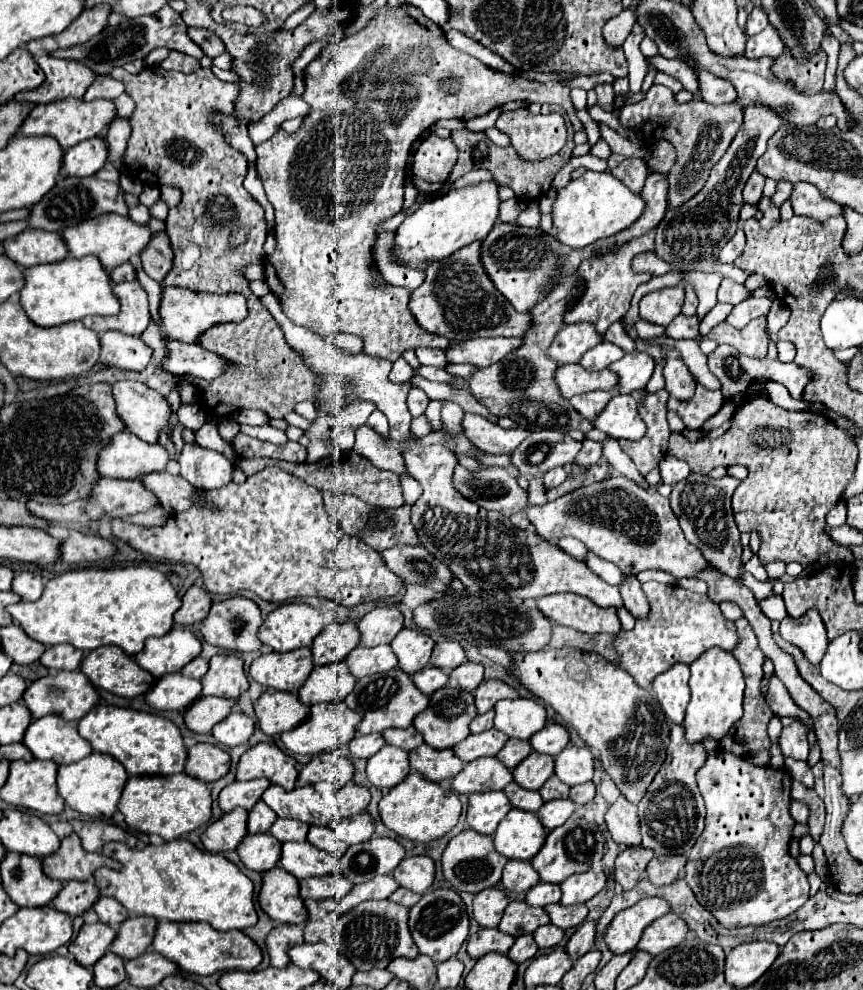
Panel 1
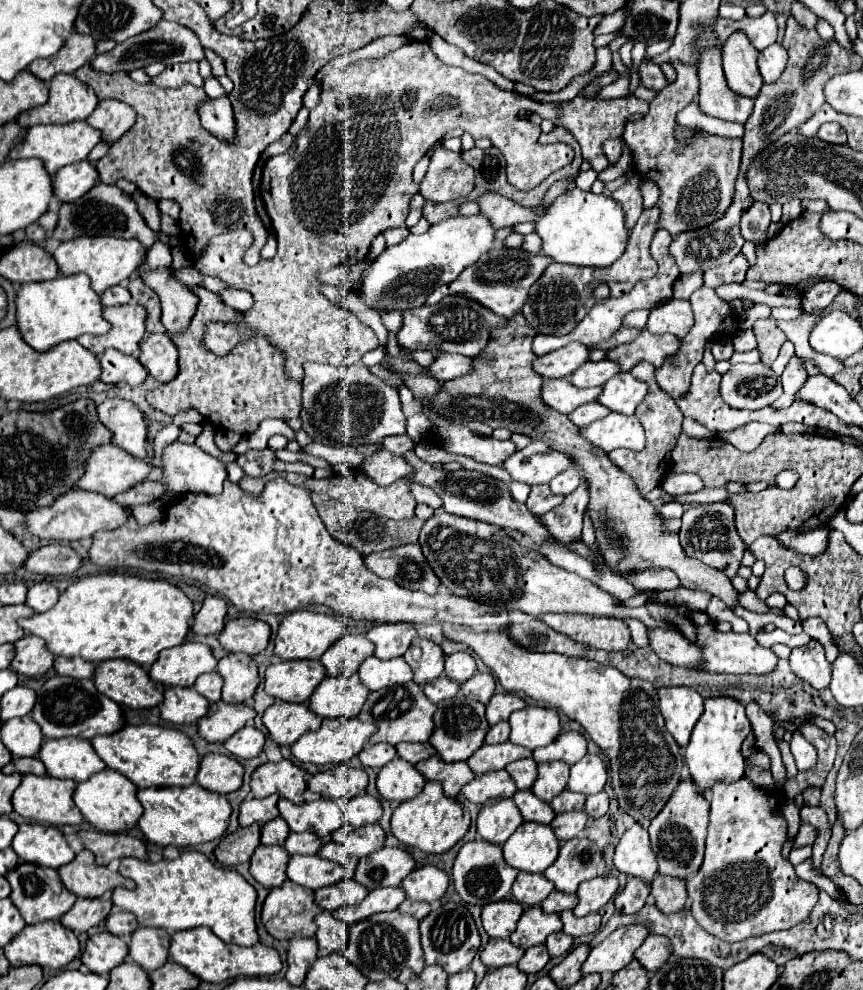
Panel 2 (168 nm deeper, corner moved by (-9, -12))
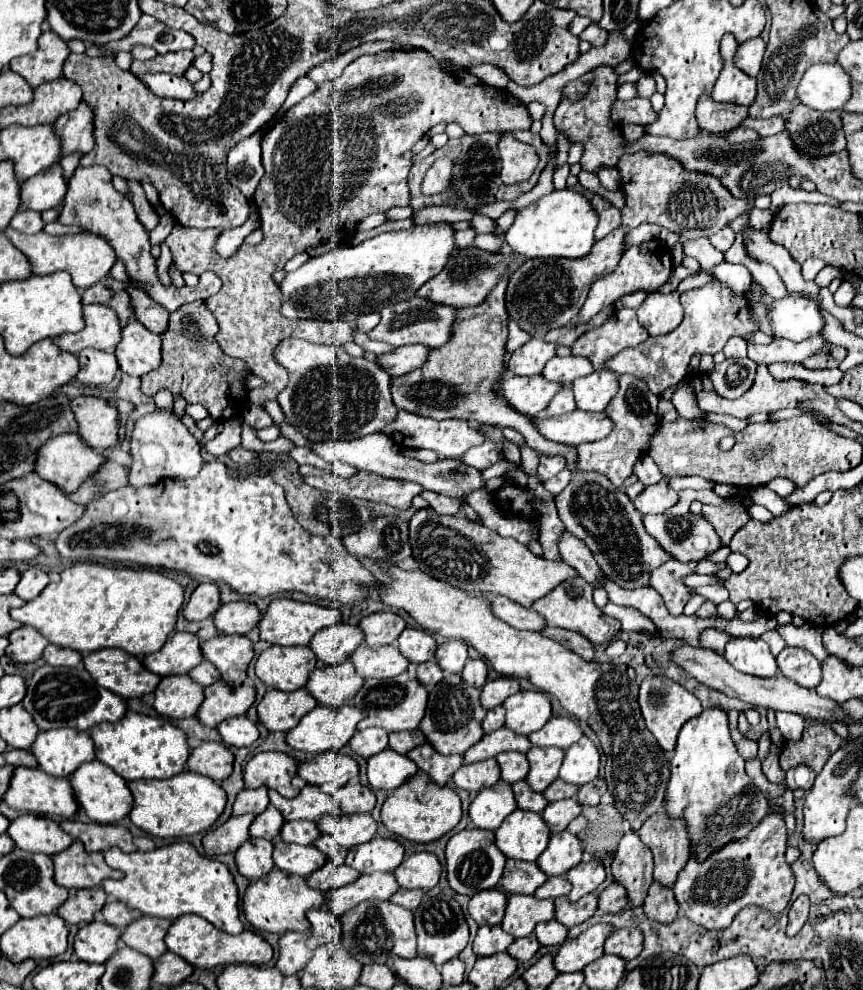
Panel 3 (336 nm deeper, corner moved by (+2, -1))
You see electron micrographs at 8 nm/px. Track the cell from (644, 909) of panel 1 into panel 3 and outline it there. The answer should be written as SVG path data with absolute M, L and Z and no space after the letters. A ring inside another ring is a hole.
M596 923L584 933L580 933L574 941L560 945L554 955L556 969L560 973L582 971L588 963L604 955L604 941L612 931L614 931L614 925Z

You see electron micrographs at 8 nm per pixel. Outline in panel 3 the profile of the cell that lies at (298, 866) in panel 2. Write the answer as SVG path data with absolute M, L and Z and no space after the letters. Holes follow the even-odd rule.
M280 839L274 841L274 863L278 869L308 877L326 863L326 855L314 845L292 845Z

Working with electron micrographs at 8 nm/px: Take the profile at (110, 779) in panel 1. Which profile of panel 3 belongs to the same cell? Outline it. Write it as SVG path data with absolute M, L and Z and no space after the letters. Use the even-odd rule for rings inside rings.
M94 759L94 761L88 761L88 763L80 765L68 779L72 783L72 789L74 789L74 795L76 795L78 803L84 807L84 811L88 813L88 817L92 821L96 821L96 823L116 823L116 821L124 819L126 815L130 815L134 799L132 799L132 793L126 785L126 781L112 767L104 765L102 761Z

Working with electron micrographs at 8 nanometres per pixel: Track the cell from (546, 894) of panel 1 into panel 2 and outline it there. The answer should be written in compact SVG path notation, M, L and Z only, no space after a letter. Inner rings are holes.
M553 890L545 900L543 900L543 912L551 914L551 912L563 912L563 910L573 910L577 906L577 894L567 894L567 892L559 892Z

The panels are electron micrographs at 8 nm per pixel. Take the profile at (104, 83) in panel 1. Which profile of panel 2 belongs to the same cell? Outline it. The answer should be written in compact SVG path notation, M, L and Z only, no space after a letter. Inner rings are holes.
M103 100L85 122L91 124L95 130L103 132L103 142L113 144L131 128L131 124L135 122L135 112L119 100Z

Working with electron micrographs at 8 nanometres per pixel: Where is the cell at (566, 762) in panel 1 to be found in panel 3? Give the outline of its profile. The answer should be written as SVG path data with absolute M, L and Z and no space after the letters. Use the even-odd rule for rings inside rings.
M582 737L564 753L564 763L560 767L560 779L574 785L584 785L596 779L600 769L600 753L596 745Z

